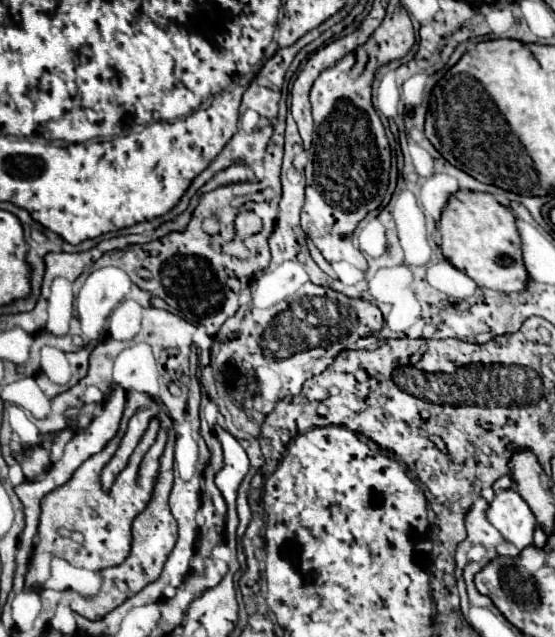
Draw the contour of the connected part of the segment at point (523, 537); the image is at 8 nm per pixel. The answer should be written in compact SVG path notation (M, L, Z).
M515 489L495 493L495 499L487 507L487 519L517 549L525 549L533 543L535 515Z

